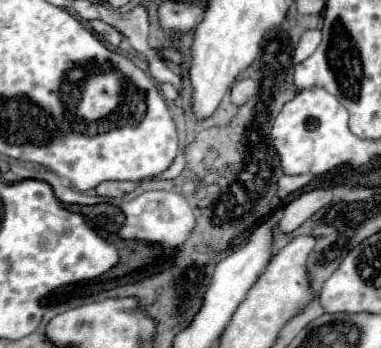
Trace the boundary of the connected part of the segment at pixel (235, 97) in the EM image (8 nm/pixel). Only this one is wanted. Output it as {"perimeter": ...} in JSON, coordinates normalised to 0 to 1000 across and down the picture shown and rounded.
{"perimeter":[[[630,227],[609,250],[609,296],[614,302],[640,302],[667,279],[667,261],[677,261],[677,244],[661,227]]]}

